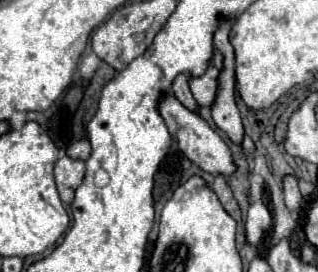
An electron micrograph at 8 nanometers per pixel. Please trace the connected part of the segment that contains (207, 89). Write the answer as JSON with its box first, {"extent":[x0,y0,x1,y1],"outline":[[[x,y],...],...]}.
{"extent":[189,67,219,107],"outline":[[[209,67],[201,77],[191,77],[189,79],[189,87],[193,97],[197,99],[199,105],[211,107],[215,103],[215,95],[217,95],[217,77],[219,77],[219,69]]]}

